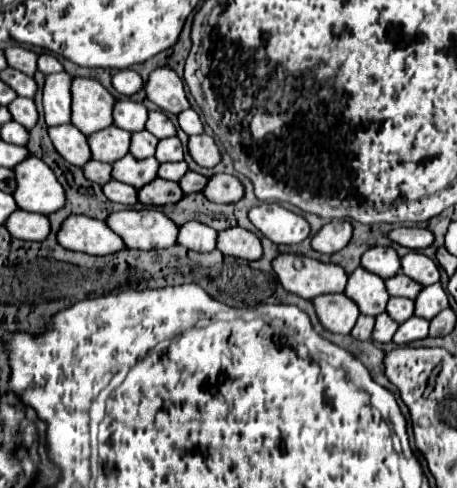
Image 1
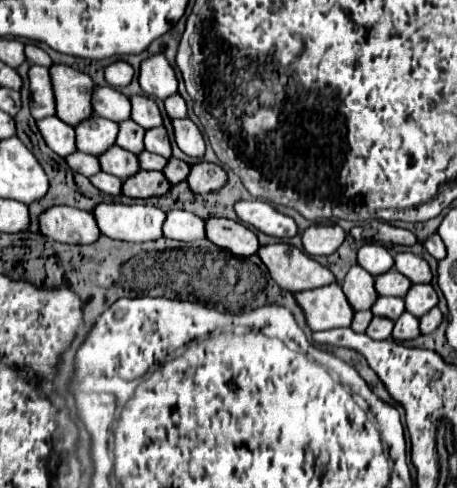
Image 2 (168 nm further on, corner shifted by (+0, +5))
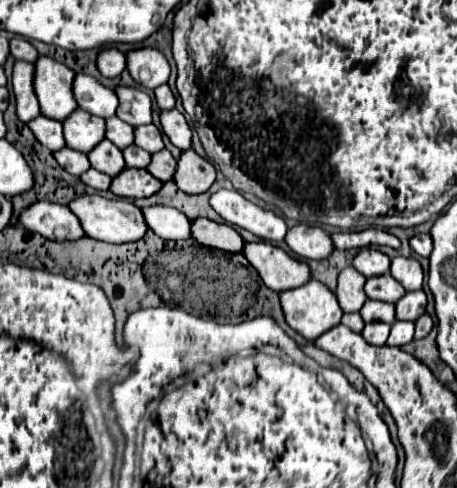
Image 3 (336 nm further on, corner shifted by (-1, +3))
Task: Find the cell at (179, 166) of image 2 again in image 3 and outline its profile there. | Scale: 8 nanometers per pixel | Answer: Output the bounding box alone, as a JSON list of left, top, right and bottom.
[146,149,176,181]

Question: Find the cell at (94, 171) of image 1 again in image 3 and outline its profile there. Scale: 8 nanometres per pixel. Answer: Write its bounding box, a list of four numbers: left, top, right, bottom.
[54,147,90,177]

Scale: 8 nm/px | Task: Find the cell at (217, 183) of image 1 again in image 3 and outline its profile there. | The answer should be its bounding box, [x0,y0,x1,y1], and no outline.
[174,149,216,193]

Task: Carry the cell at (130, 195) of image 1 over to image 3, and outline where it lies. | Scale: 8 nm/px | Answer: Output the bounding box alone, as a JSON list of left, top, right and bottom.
[80,169,112,191]

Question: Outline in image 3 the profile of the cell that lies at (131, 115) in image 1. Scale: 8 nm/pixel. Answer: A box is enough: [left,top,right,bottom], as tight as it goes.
[72,73,118,119]

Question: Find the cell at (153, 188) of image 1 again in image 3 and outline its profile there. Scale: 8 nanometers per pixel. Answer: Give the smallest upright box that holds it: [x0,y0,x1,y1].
[110,169,162,197]

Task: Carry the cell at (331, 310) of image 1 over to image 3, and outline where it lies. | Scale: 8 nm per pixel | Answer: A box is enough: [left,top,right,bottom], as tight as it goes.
[280,279,342,341]

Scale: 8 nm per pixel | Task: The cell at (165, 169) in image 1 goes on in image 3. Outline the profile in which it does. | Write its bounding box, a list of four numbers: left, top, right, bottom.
[122,145,150,167]

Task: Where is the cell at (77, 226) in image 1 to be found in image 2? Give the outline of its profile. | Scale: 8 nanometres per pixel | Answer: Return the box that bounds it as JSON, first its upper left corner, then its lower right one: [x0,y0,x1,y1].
[39,207,101,245]

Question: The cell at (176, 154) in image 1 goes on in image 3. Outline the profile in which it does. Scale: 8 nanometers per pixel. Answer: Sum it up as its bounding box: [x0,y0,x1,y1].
[134,125,164,153]

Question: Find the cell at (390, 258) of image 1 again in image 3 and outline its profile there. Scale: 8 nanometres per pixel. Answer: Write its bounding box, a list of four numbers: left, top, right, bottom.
[354,247,390,277]

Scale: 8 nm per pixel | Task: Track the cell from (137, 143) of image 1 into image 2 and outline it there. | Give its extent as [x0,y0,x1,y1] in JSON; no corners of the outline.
[117,119,145,155]

